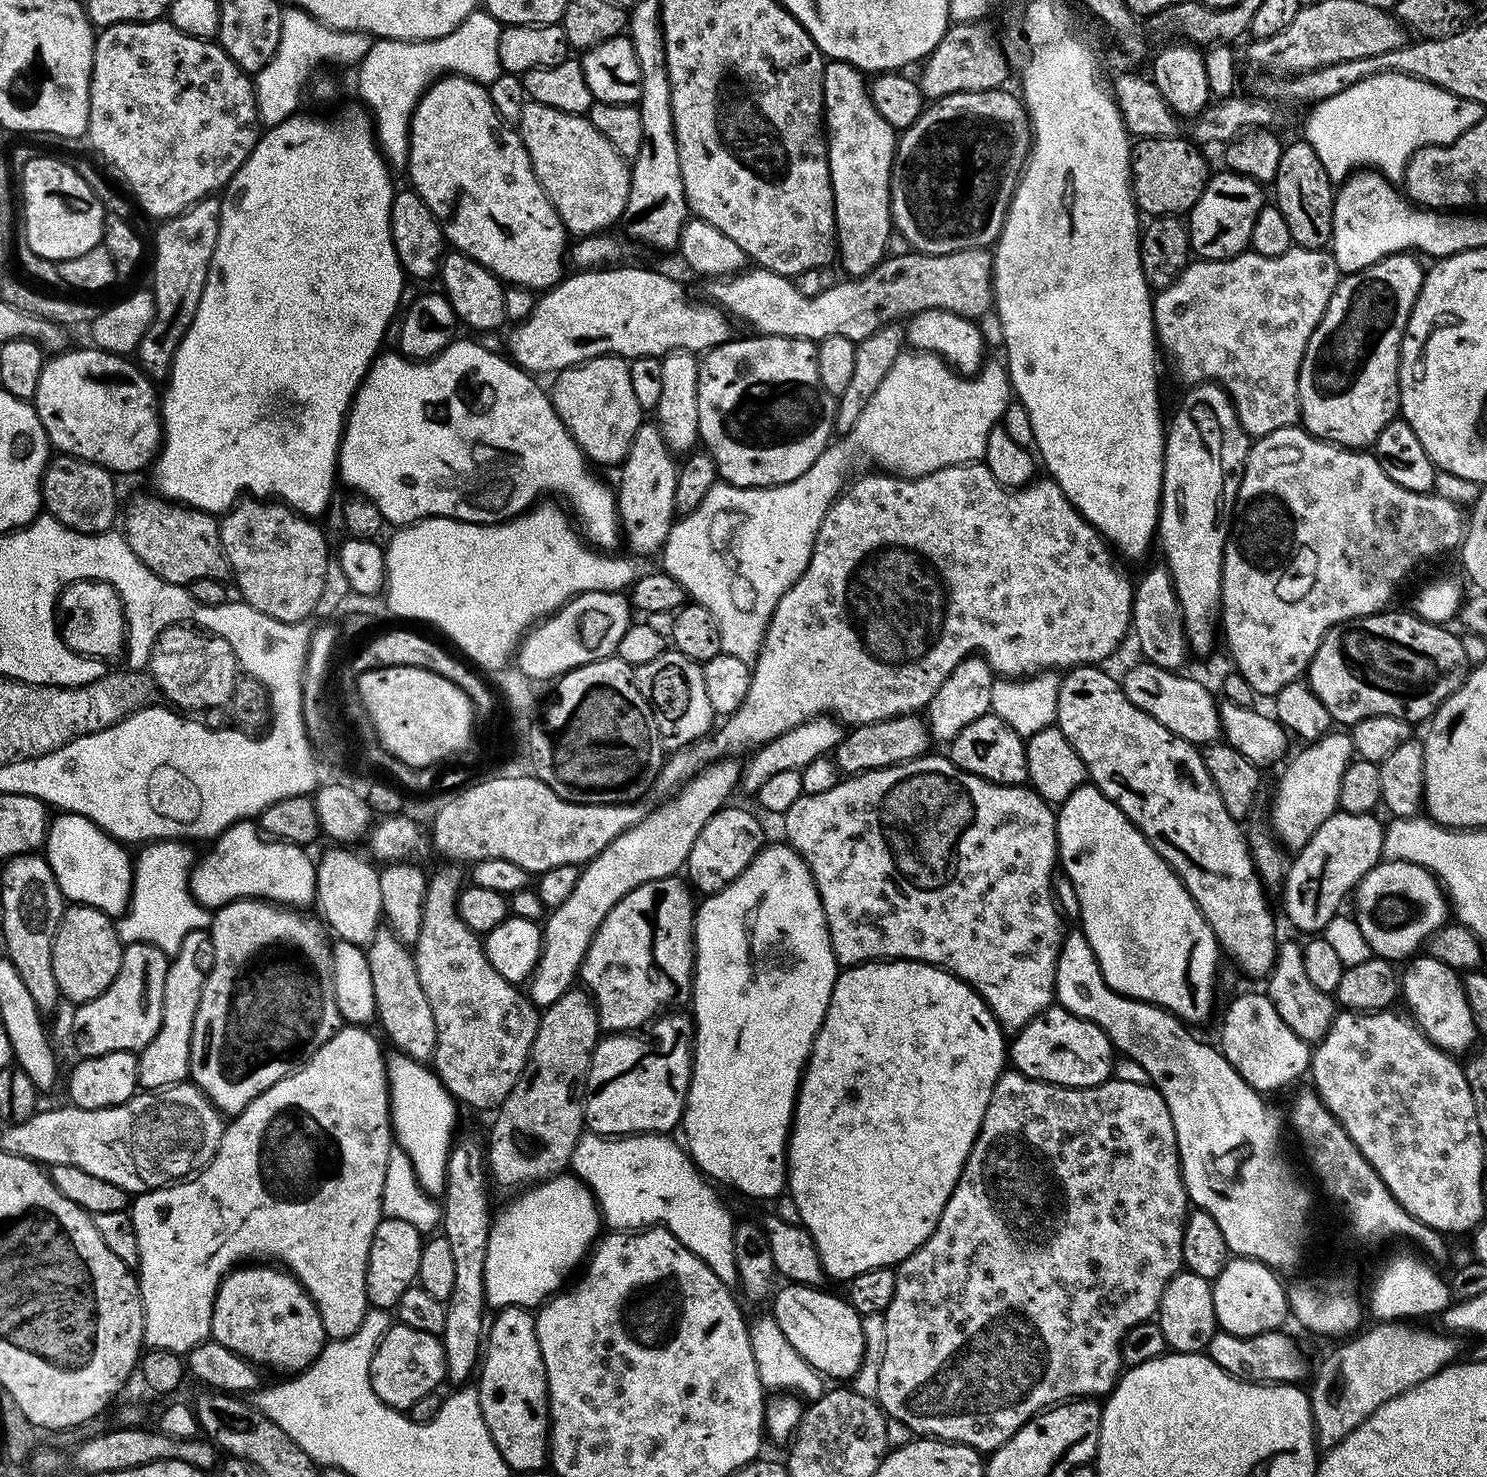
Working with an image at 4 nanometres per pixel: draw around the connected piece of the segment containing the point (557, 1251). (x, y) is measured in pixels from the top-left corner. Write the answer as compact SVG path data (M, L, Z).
M575 1175L553 1176L516 1195L520 1194L493 1215L490 1246L486 1246L487 1303L496 1304L497 1309L515 1306L532 1310L555 1296L565 1287L564 1279L585 1263L602 1232L596 1199Z

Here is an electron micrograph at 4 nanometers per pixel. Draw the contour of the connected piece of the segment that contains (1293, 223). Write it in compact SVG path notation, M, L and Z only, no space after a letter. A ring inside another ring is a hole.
M1297 138L1293 144L1284 144L1284 153L1278 162L1278 174L1274 181L1274 203L1282 210L1282 218L1290 225L1290 238L1297 248L1327 249L1332 243L1332 201L1334 182L1326 174L1326 166L1314 154L1314 146Z

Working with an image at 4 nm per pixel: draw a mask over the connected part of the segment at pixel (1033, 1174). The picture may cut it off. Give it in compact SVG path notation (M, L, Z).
M1015 1070L1001 1072L994 1090L990 1094L990 1102L986 1106L986 1114L982 1118L980 1133L976 1135L974 1146L968 1155L968 1161L964 1164L962 1174L942 1210L942 1218L938 1218L938 1226L930 1234L930 1238L914 1254L907 1256L896 1268L896 1285L894 1286L894 1298L890 1306L882 1313L885 1324L885 1340L883 1348L878 1355L878 1386L875 1399L881 1408L893 1421L905 1424L912 1434L919 1434L924 1438L935 1438L938 1440L950 1440L953 1444L965 1444L976 1449L981 1454L991 1454L1005 1444L1021 1426L1032 1417L1046 1408L1057 1404L1071 1402L1077 1398L1104 1398L1116 1387L1116 1381L1122 1375L1122 1361L1120 1358L1120 1347L1124 1341L1125 1334L1134 1326L1153 1319L1160 1311L1162 1302L1162 1290L1170 1282L1170 1278L1181 1271L1184 1255L1182 1254L1182 1242L1184 1241L1184 1224L1188 1220L1190 1201L1188 1191L1182 1178L1180 1169L1180 1155L1178 1154L1178 1138L1174 1130L1174 1118L1170 1118L1170 1110L1162 1098L1162 1094L1151 1083L1145 1082L1122 1082L1115 1078L1109 1078L1105 1084L1090 1086L1089 1088L1067 1088L1050 1082L1035 1080L1024 1076Z

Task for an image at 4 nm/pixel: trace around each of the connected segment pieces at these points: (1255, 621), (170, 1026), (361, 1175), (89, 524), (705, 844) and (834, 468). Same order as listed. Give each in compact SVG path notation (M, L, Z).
M1293 426L1274 430L1259 437L1249 447L1244 463L1244 477L1240 479L1240 489L1236 495L1236 510L1228 530L1228 541L1224 547L1224 577L1220 583L1220 606L1222 609L1222 640L1228 643L1235 671L1250 682L1257 697L1273 698L1284 686L1301 679L1308 671L1308 664L1314 658L1322 638L1334 626L1344 624L1362 616L1372 616L1385 611L1392 595L1404 584L1404 579L1419 566L1423 560L1432 560L1443 552L1455 553L1462 543L1466 531L1466 516L1460 505L1437 496L1434 491L1415 492L1398 486L1382 466L1378 466L1375 455L1368 450L1343 448L1328 440L1319 440L1303 426Z
M194 930L182 938L182 946L178 946L178 954L171 957L166 970L166 990L162 990L162 1026L158 1026L158 1034L150 1038L150 1042L138 1053L139 1087L144 1090L173 1088L175 1084L185 1083L189 1079L190 1070L190 1038L194 1034L194 1014L198 1014L198 1002L204 989L205 970L214 966L214 942L211 931Z
M364 1026L341 1027L296 1071L274 1082L274 1086L258 1094L258 1098L251 1100L238 1115L231 1117L220 1139L216 1155L208 1165L191 1178L177 1180L152 1192L139 1193L131 1201L130 1215L134 1222L134 1234L138 1238L140 1255L138 1283L144 1307L144 1342L147 1347L187 1354L194 1346L209 1339L212 1334L214 1298L218 1294L220 1283L233 1268L245 1262L275 1262L295 1276L296 1281L308 1291L309 1298L316 1304L325 1337L341 1340L354 1334L354 1330L362 1326L362 1318L370 1307L366 1294L366 1266L370 1258L370 1242L374 1242L374 1230L378 1230L378 1222L382 1219L382 1186L386 1182L386 1162L394 1147L386 1052L380 1049L375 1034L367 1032L368 1030Z
M53 455L40 478L43 511L70 530L87 536L99 536L109 531L115 525L112 523L118 520L116 480L117 477L101 464L91 464L77 456Z
M725 806L717 810L710 822L702 826L702 834L694 838L686 873L688 872L687 879L691 887L697 893L715 894L722 891L726 885L734 882L734 878L742 874L742 870L746 870L746 866L750 866L752 859L765 847L764 828L760 825L759 818L744 808L732 807Z
M829 446L806 474L773 488L736 488L733 484L717 482L694 511L683 513L673 523L662 549L663 571L677 580L695 603L706 606L714 614L718 634L722 634L722 652L749 662L760 655L768 623L782 594L802 578L818 538L818 526L822 526L826 510L846 487L849 476L836 461L839 456L839 450Z

